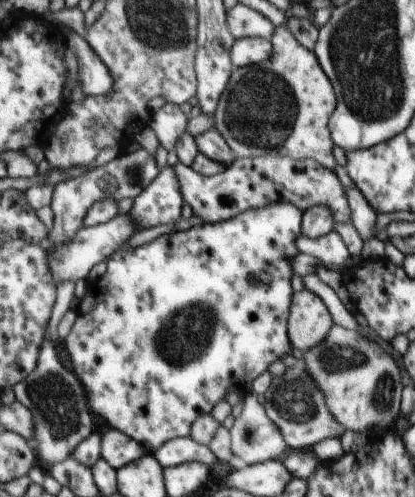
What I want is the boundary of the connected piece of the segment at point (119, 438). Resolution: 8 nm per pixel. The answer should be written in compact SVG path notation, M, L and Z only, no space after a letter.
M103 427L100 445L100 457L112 464L112 468L119 470L136 462L144 453L144 448L132 437L122 431Z

